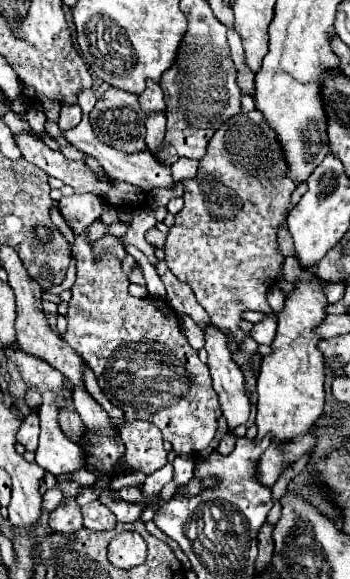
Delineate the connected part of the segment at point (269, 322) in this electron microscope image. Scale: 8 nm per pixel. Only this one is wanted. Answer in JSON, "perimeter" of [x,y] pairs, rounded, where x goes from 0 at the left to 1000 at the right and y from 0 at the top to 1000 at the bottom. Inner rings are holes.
{"perimeter":[[[763,542],[746,556],[734,556],[717,570],[717,580],[729,584],[734,594],[774,594],[780,591],[780,580],[791,573],[791,553],[786,553],[786,542]]]}

